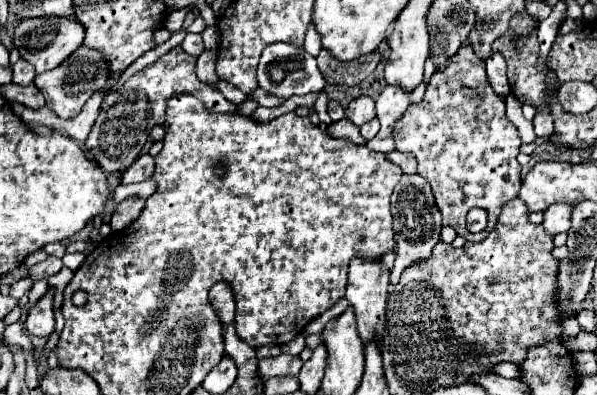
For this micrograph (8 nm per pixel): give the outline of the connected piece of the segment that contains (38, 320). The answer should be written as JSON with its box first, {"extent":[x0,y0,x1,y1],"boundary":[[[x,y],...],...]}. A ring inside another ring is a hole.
{"extent":[24,289,56,337],"boundary":[[[54,289],[48,291],[44,299],[40,299],[32,309],[28,309],[24,317],[24,327],[34,337],[50,337],[54,333],[56,321],[54,321],[54,309],[52,309],[52,297]]]}

